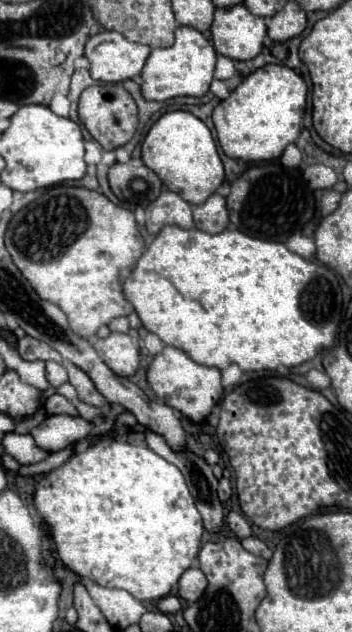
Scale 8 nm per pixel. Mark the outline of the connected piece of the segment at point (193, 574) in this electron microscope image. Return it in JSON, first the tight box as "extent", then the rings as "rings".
{"extent":[179,566,207,602],"rings":[[[197,566],[189,568],[179,580],[179,596],[187,602],[199,600],[199,596],[203,596],[205,588],[207,588],[207,578]]]}

